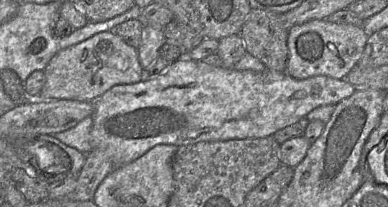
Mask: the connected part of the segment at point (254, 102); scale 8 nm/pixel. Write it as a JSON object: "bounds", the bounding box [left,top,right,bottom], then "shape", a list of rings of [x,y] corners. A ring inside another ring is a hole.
{"bounds":[92,56,356,169],"shape":[[[184,56],[156,76],[145,75],[137,83],[115,85],[98,98],[92,114],[92,148],[104,151],[112,160],[114,169],[138,159],[159,144],[180,147],[198,142],[265,138],[306,117],[317,107],[338,104],[355,91],[356,88],[346,79],[328,76],[295,79],[286,72],[238,71],[213,67],[202,60],[194,61]]]}

